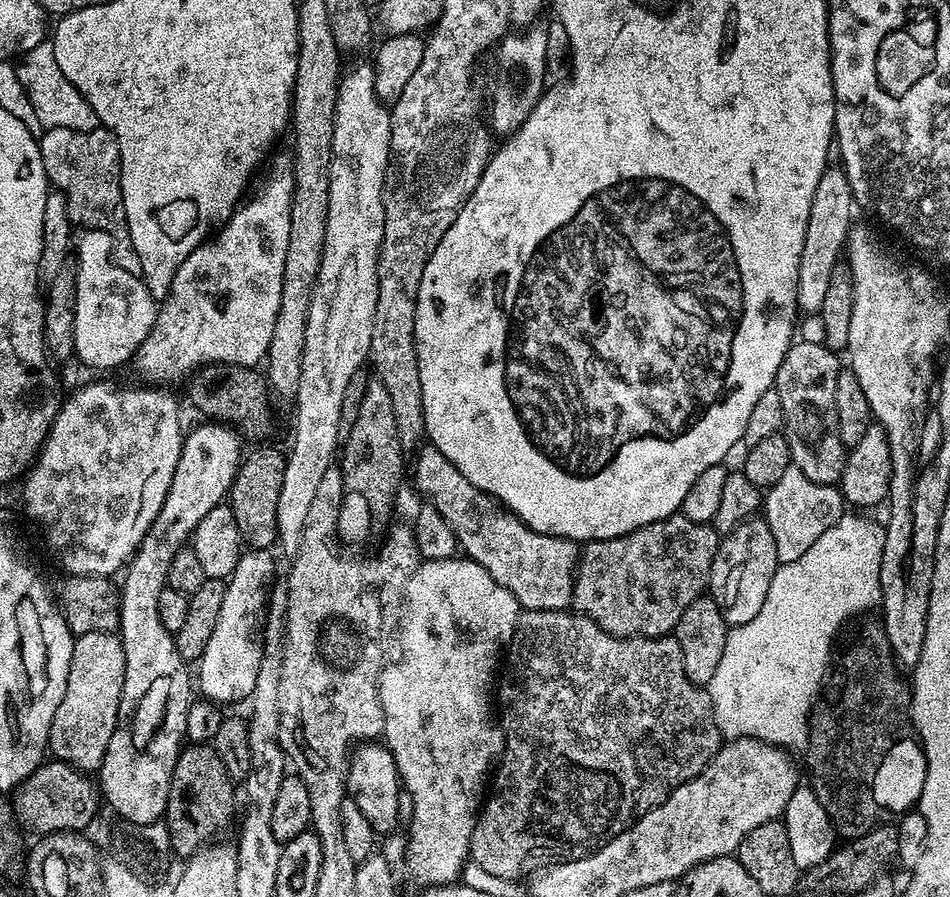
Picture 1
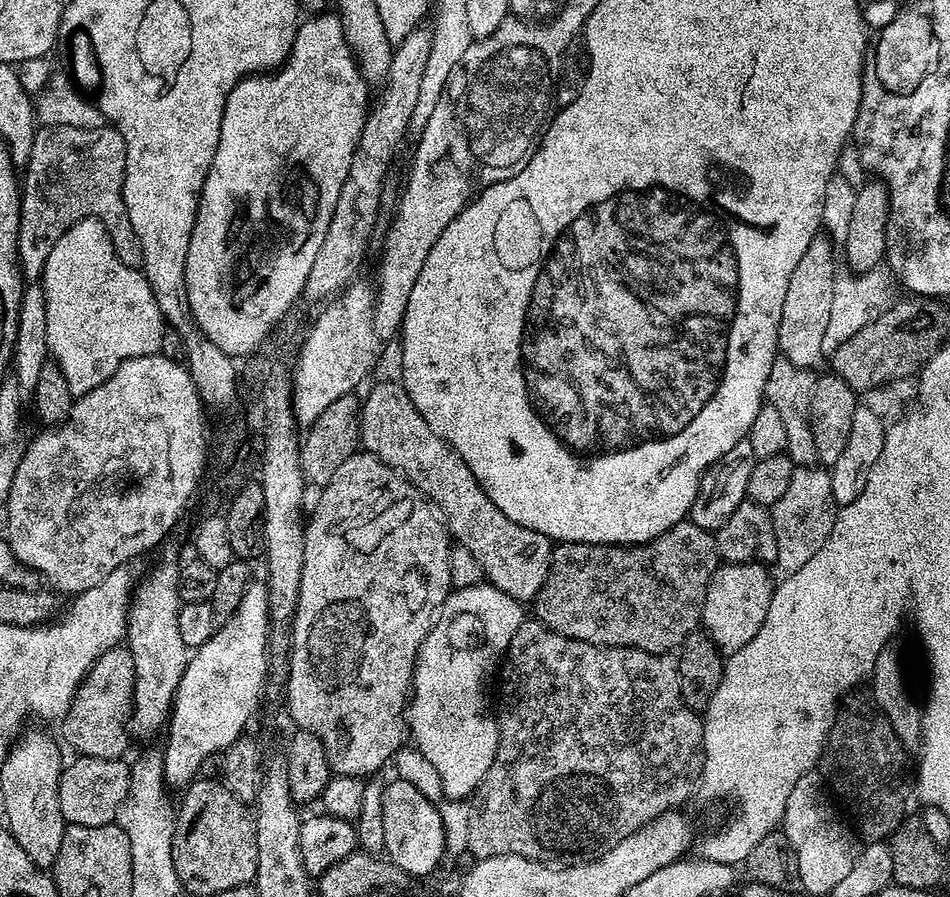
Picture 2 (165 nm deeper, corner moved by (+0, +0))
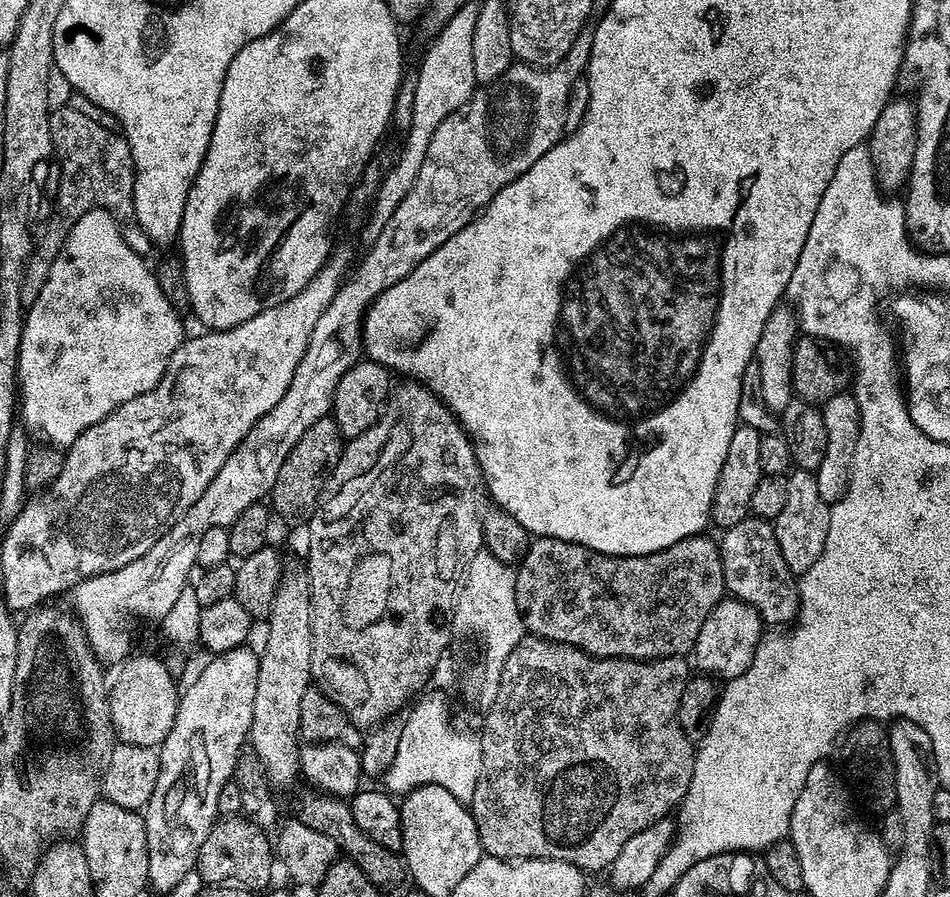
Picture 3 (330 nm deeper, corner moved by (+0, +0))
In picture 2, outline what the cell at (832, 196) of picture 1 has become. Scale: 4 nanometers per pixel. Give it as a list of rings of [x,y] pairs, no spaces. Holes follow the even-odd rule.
[[[820,234],[811,240],[791,275],[789,289],[786,290],[782,319],[779,322],[778,350],[783,359],[794,362],[799,368],[814,367],[816,360],[823,355],[822,340],[830,321],[834,286],[838,276],[830,243],[832,242],[827,237]]]

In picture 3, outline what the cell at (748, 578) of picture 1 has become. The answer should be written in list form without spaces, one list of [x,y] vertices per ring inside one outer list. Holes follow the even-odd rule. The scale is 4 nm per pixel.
[[[735,598],[721,600],[714,606],[714,610],[710,610],[706,622],[702,622],[702,630],[698,630],[698,642],[694,649],[695,671],[724,682],[738,678],[738,674],[742,674],[750,666],[756,647],[760,645],[760,628],[762,629],[760,616],[746,602]]]

